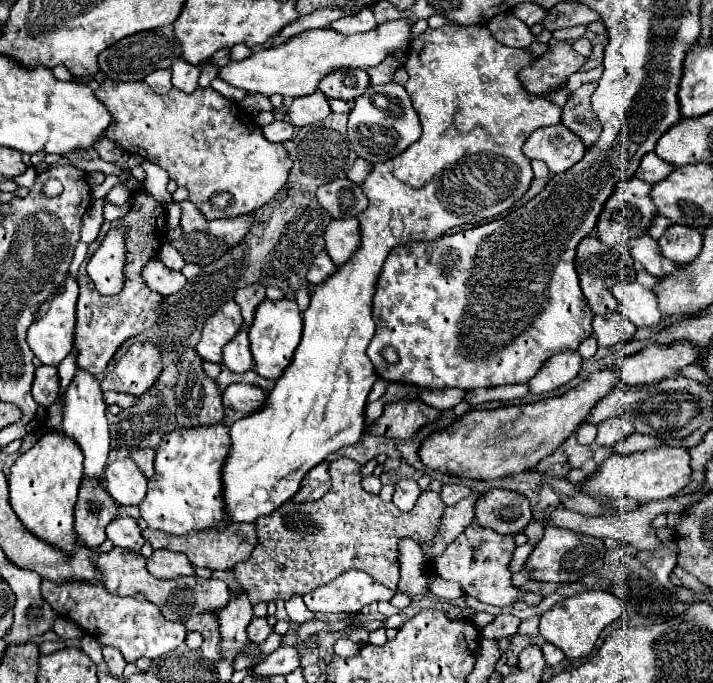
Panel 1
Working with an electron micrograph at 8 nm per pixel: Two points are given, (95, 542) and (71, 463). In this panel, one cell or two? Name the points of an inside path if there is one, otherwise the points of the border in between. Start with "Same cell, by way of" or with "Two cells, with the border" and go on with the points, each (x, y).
Two cells, with the border (79, 542), (76, 532), (74, 531), (74, 507), (78, 498), (78, 491), (82, 479), (84, 477)

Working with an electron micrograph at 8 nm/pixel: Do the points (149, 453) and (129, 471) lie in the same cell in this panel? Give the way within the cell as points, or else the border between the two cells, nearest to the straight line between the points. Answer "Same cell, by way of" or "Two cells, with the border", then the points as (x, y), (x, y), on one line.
Two cells, with the border (131, 457), (133, 459), (133, 462), (137, 463), (137, 466), (139, 466), (141, 472), (143, 472), (143, 474), (148, 479)

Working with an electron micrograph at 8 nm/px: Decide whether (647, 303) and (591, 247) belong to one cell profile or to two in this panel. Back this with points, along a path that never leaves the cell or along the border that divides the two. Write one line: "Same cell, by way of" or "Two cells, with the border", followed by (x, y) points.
Two cells, with the border (618, 311), (617, 299), (613, 294), (613, 288), (617, 284), (622, 284), (623, 282), (636, 281)

